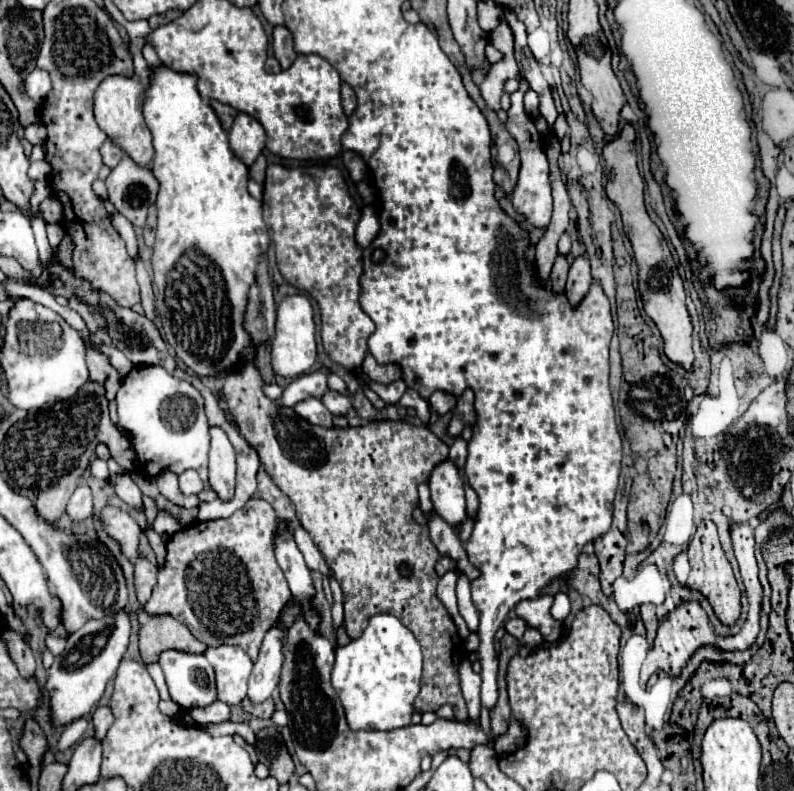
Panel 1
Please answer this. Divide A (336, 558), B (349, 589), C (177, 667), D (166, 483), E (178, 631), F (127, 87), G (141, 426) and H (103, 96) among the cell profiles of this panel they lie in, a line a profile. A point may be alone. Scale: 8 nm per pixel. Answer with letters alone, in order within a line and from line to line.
A B
C
D
E
F H
G

